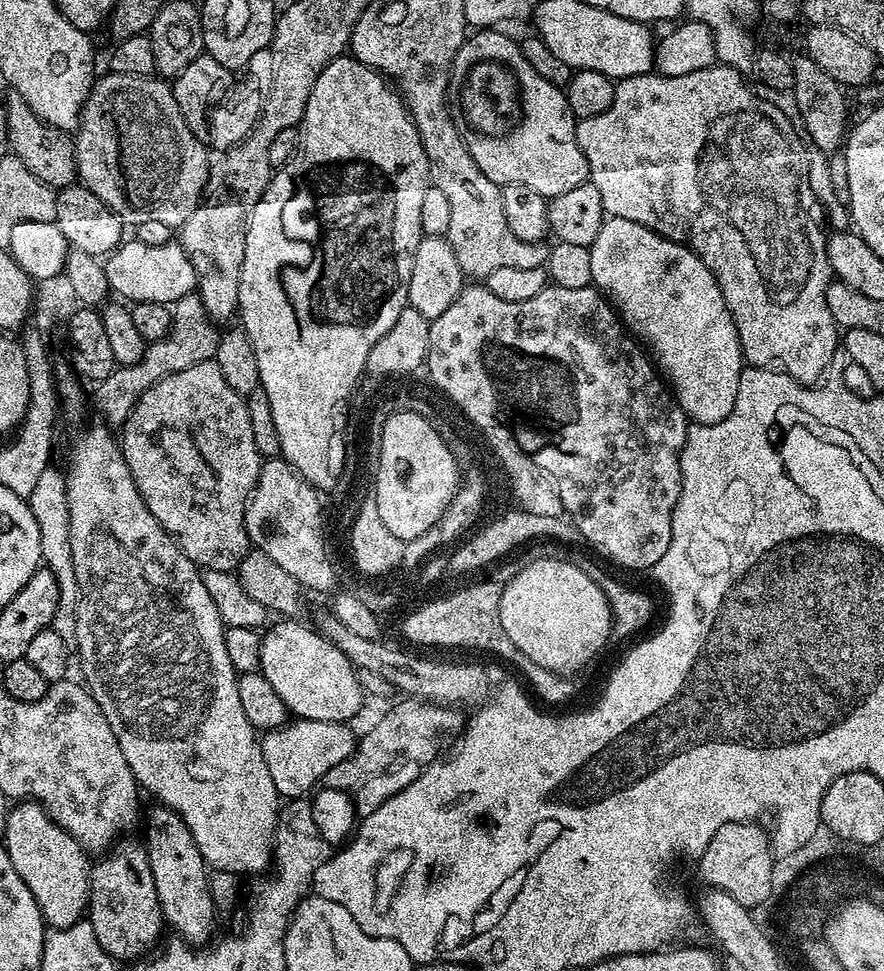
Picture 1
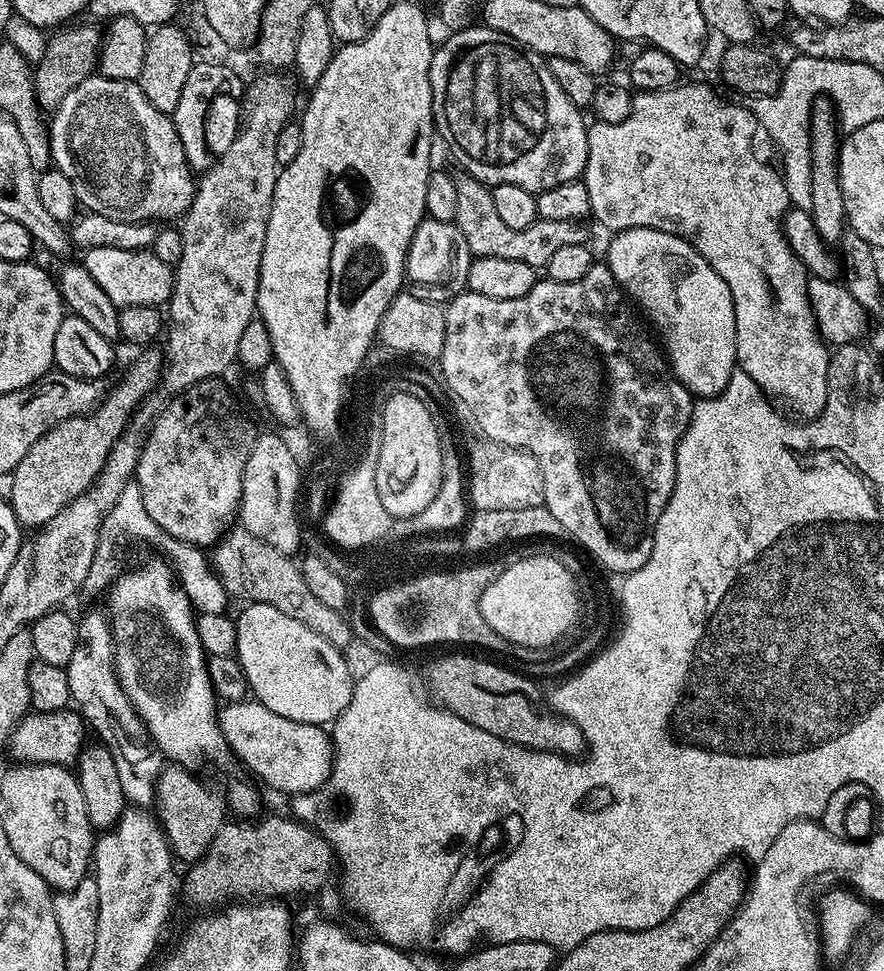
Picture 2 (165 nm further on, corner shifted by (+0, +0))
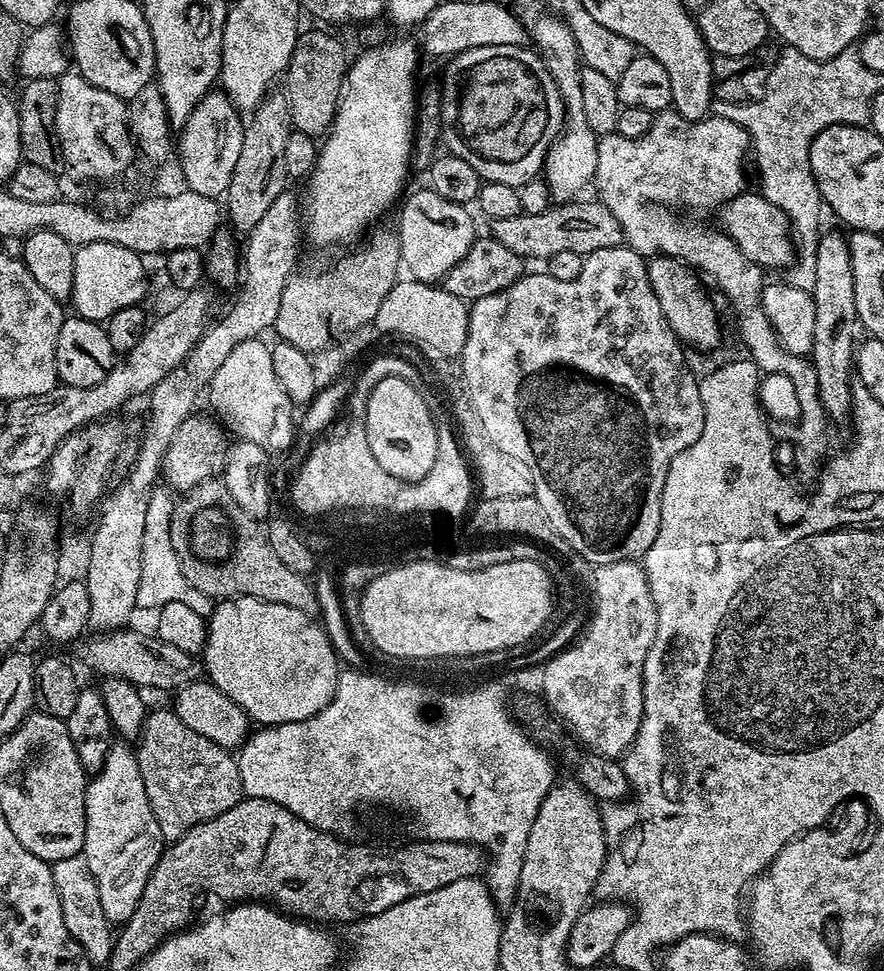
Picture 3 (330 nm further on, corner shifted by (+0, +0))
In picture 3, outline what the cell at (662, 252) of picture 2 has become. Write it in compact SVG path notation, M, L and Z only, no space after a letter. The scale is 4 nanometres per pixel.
M653 256L648 260L648 277L650 286L654 286L654 294L658 294L662 314L666 314L670 322L670 330L674 330L681 342L689 349L712 348L719 342L720 320L716 317L716 308L707 290L700 285L701 277L693 269L672 256Z

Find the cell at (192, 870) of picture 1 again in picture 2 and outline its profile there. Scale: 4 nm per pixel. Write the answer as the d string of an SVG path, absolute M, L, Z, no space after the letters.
M103 611L88 612L84 617L79 617L78 646L74 646L74 655L70 657L66 671L71 703L86 721L87 727L96 731L95 739L104 744L114 757L125 801L134 808L151 809L156 803L156 783L166 767L166 760L156 751L140 715L118 682L112 623Z

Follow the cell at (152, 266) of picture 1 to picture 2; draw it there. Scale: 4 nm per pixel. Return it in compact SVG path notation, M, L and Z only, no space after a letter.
M110 246L89 248L83 253L82 263L90 270L90 278L102 286L102 291L119 309L134 306L167 305L172 299L173 265L162 262L150 250L114 250Z

